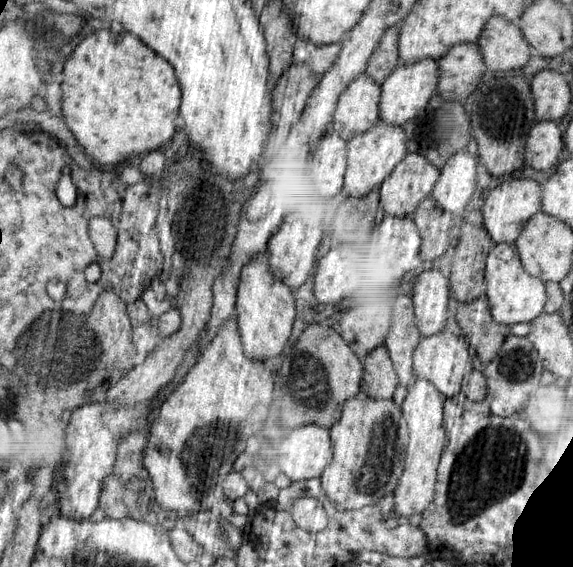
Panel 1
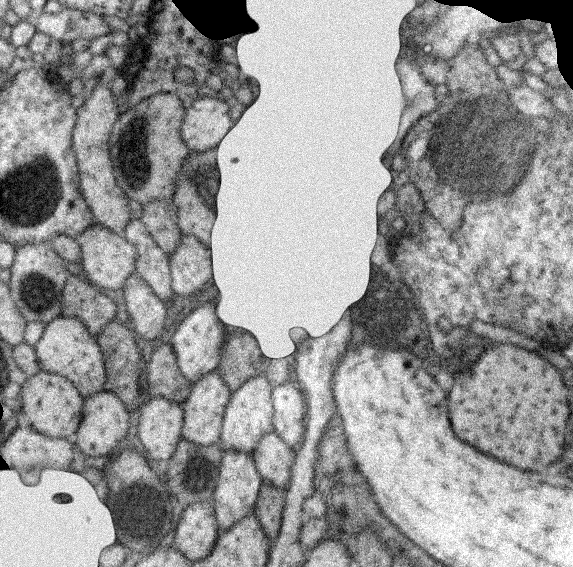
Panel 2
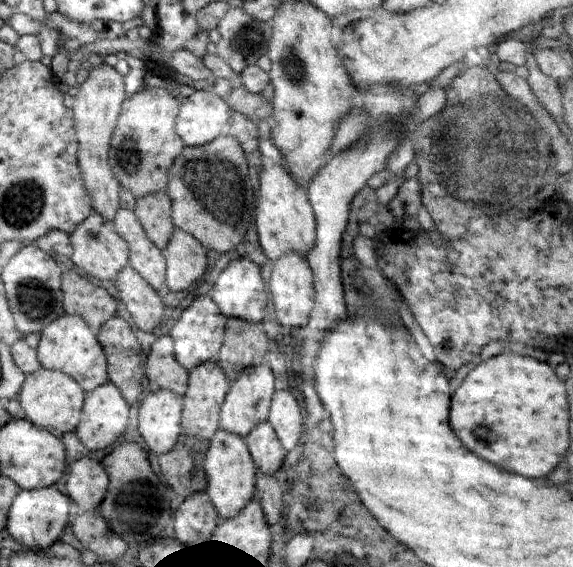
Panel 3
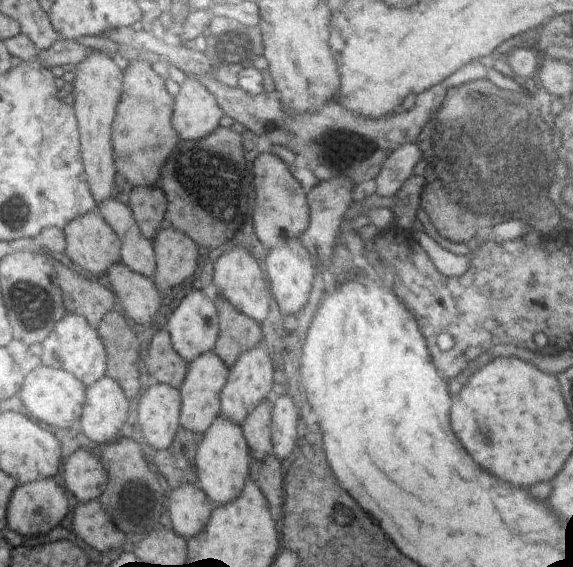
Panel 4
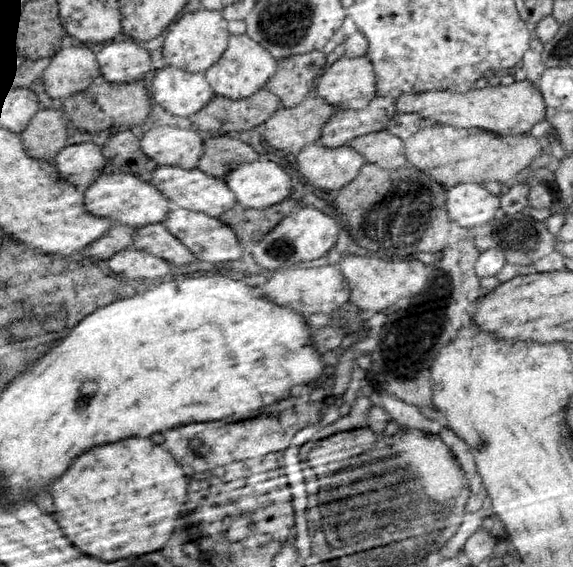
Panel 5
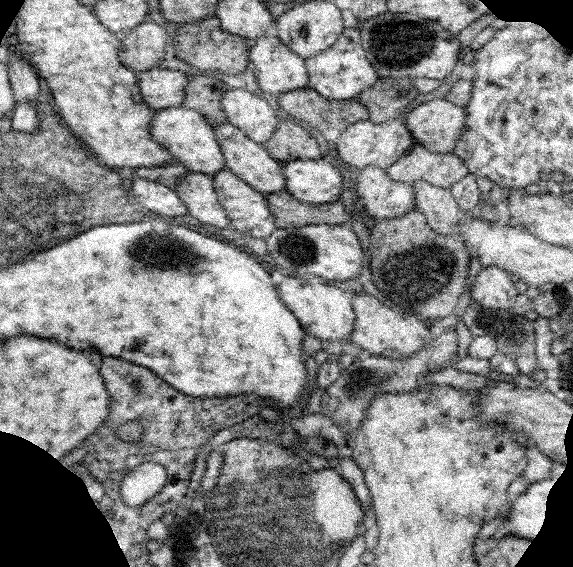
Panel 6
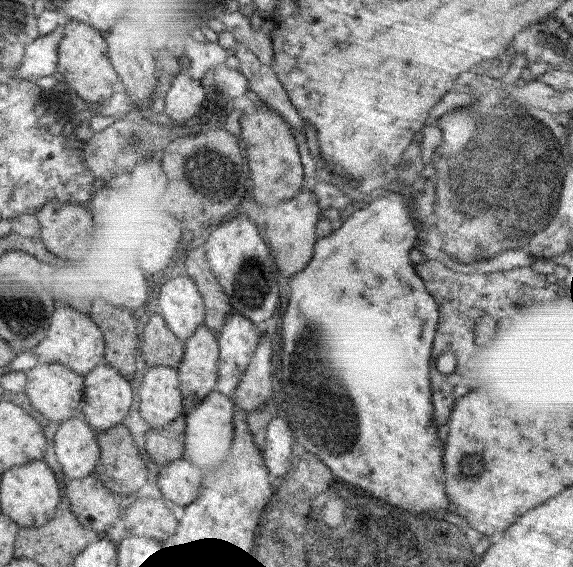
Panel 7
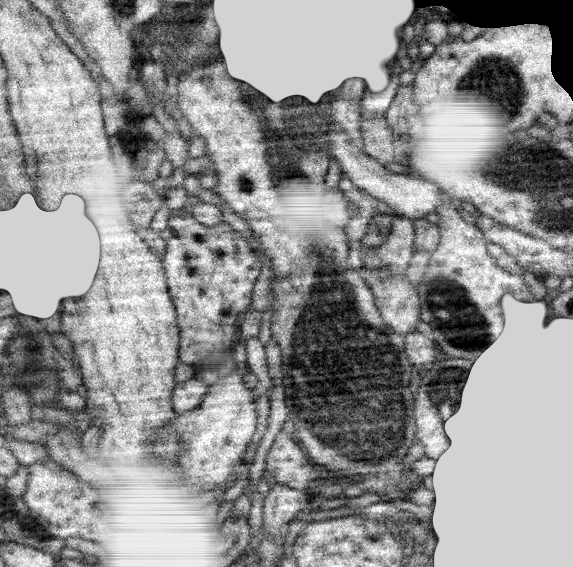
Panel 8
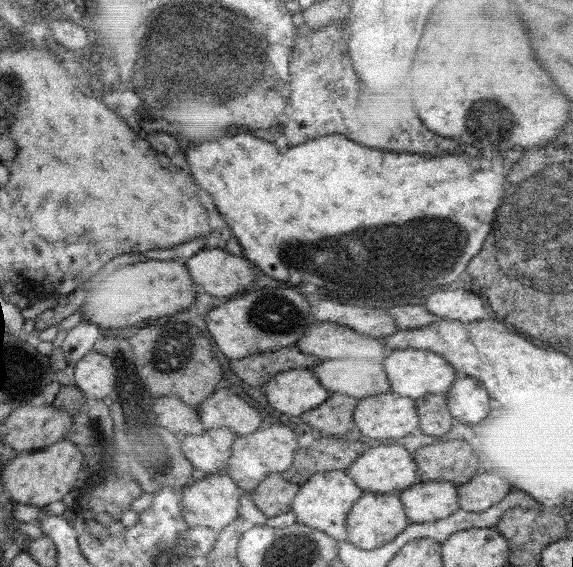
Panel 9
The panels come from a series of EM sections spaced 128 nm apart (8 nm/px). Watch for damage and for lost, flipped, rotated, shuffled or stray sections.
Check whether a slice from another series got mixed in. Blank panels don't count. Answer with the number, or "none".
8

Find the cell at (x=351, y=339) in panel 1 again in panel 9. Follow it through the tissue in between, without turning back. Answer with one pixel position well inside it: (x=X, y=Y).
(x=223, y=408)

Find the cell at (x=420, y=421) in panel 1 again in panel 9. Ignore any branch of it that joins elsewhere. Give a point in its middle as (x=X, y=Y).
(x=36, y=477)

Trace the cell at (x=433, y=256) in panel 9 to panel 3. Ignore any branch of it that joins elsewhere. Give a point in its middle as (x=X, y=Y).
(x=390, y=408)

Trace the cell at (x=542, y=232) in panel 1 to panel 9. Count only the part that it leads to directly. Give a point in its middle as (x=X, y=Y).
(x=377, y=518)

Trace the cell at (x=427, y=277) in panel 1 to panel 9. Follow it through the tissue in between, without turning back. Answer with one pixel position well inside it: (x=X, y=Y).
(x=272, y=448)

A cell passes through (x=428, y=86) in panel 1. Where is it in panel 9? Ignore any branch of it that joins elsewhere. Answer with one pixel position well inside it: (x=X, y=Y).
(x=414, y=372)

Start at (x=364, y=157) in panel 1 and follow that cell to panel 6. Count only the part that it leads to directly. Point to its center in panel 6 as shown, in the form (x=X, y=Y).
(x=248, y=209)

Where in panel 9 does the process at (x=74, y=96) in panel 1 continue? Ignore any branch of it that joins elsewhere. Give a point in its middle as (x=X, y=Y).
(x=476, y=79)

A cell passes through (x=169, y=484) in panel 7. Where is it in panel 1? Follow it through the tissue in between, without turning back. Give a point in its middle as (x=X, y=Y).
(x=459, y=70)

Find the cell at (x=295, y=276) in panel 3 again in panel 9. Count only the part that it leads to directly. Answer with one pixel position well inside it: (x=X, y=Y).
(x=217, y=271)

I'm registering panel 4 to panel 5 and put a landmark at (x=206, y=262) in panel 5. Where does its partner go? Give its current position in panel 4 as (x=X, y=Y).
(x=272, y=366)

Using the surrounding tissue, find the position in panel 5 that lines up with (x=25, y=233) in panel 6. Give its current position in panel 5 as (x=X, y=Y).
(x=28, y=351)

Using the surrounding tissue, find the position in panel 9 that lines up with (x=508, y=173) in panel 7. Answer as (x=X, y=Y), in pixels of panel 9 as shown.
(x=190, y=55)

